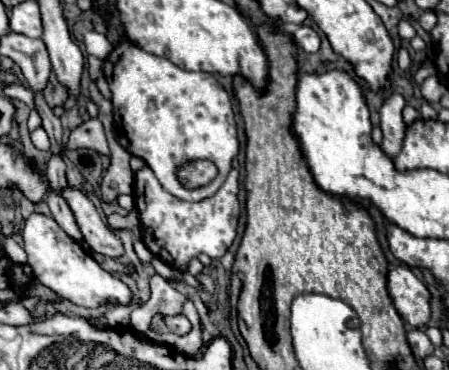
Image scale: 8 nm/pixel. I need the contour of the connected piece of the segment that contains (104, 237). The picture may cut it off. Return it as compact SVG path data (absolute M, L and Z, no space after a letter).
M68 185L62 189L62 197L70 205L76 223L84 235L84 241L90 245L92 251L102 253L106 257L122 255L122 243L118 235L100 219L94 203L80 189Z

